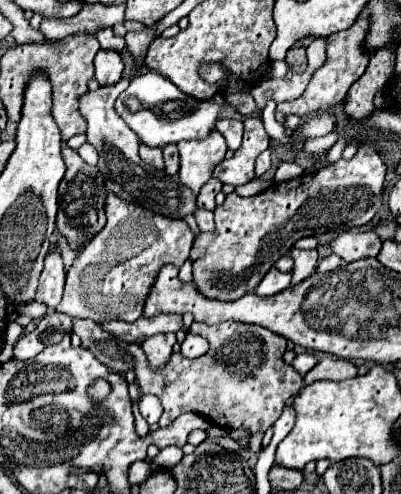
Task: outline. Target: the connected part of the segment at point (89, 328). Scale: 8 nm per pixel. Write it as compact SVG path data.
M75 319L73 323L73 333L77 333L81 337L81 345L85 349L89 349L103 365L109 367L109 371L113 373L121 373L125 375L129 369L137 373L137 385L141 389L143 395L151 393L155 397L159 397L161 405L163 405L163 415L159 419L159 427L167 427L171 421L175 421L181 413L197 413L203 415L205 419L209 419L213 425L223 427L223 429L245 429L251 435L255 433L265 433L283 413L283 407L291 401L291 397L295 397L301 387L303 387L303 377L283 361L285 355L285 337L261 327L261 325L249 325L249 323L239 323L239 321L225 321L219 325L207 325L207 323L193 323L189 327L189 333L201 335L209 341L209 351L197 359L187 359L181 353L173 353L169 357L169 361L159 367L159 369L151 369L147 355L141 351L141 345L135 343L125 343L121 339L117 339L115 335L107 333L101 329L99 323L91 321L91 319Z

